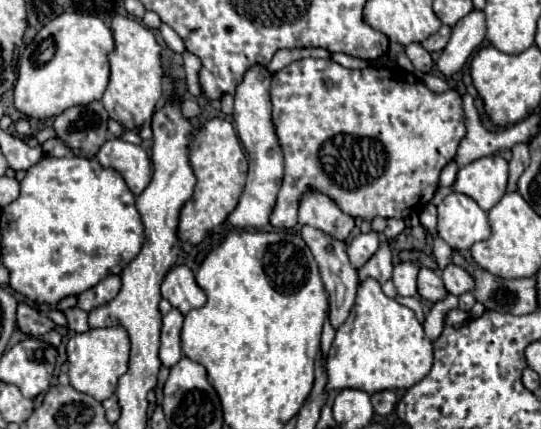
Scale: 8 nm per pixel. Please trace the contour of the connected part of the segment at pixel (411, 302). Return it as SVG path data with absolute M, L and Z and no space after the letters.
M396 296L395 300L399 302L400 304L403 304L404 306L407 306L408 308L411 308L411 310L414 311L416 318L420 323L423 323L425 320L423 308L421 305L420 300L416 297L402 297L402 296Z

